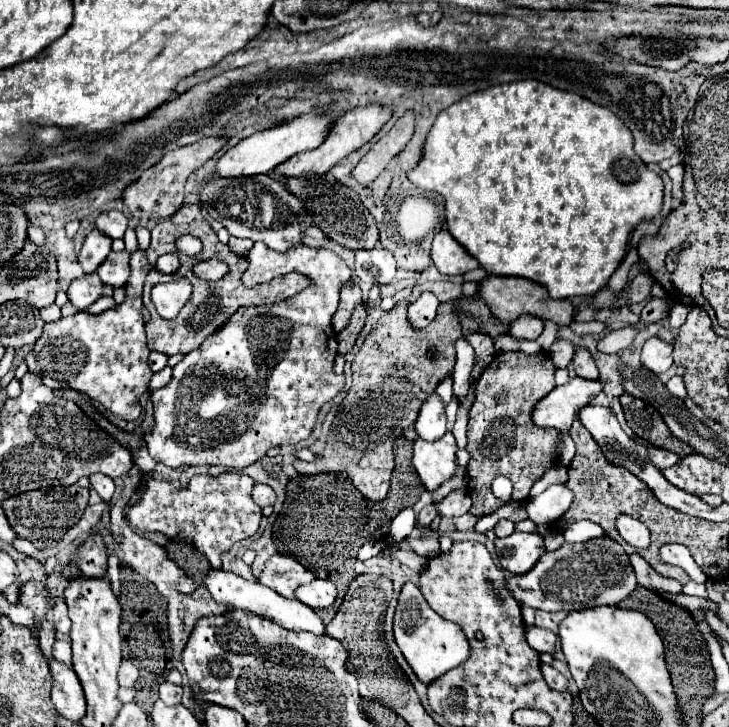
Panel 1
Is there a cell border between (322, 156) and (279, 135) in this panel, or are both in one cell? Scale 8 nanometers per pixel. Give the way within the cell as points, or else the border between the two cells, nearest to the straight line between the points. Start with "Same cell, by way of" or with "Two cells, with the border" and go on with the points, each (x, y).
Two cells, with the border (273, 175), (274, 168), (288, 160), (288, 158), (306, 150), (313, 150), (322, 144), (323, 139), (326, 138), (330, 128), (333, 126), (334, 118)

